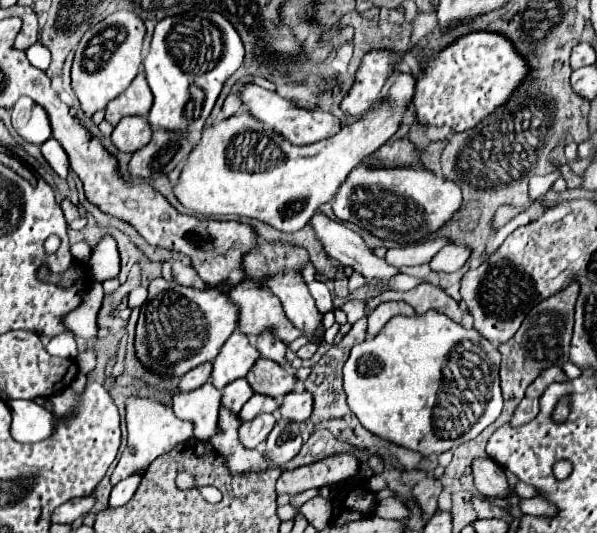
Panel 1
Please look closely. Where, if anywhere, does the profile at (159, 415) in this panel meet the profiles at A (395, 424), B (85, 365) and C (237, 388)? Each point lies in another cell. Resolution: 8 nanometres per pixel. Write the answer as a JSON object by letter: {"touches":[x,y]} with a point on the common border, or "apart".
{"A":"apart","B":"apart","C":"apart"}

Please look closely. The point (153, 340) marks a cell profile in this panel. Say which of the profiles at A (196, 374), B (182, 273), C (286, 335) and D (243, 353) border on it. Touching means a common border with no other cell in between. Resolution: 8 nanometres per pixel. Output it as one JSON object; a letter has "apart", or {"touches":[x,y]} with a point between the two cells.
{"A":{"touches":[195,367]},"B":{"touches":[188,286]},"C":{"touches":[235,308]},"D":{"touches":[223,344]}}

